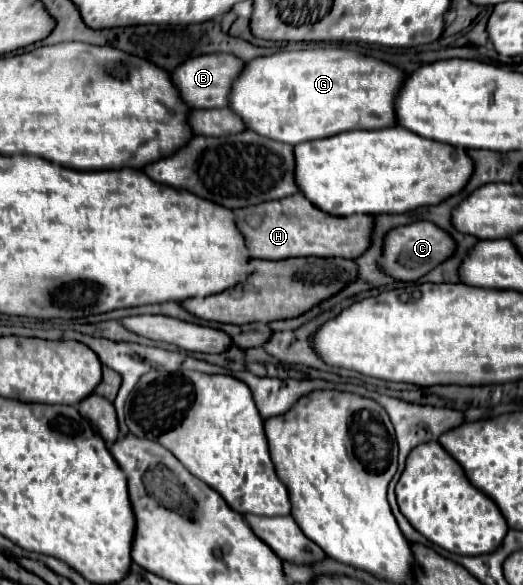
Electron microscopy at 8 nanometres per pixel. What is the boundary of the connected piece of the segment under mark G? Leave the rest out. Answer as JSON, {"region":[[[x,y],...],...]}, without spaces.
{"region":[[[341,48],[317,50],[285,50],[271,56],[259,56],[243,64],[241,72],[233,78],[227,96],[227,108],[235,112],[247,130],[285,144],[299,144],[305,140],[329,138],[347,130],[377,130],[393,126],[391,122],[391,94],[399,86],[403,72],[391,64]]]}

